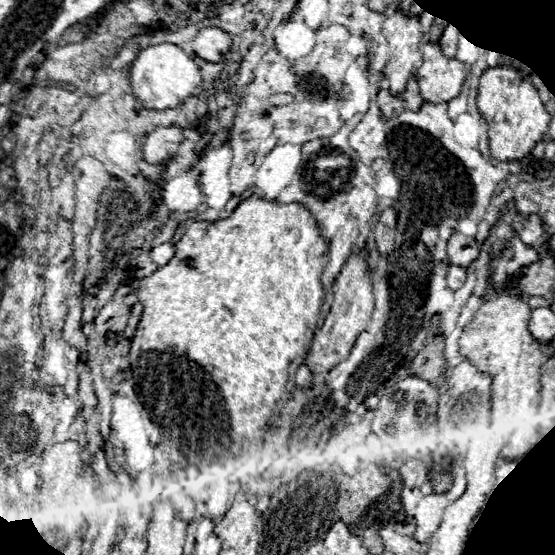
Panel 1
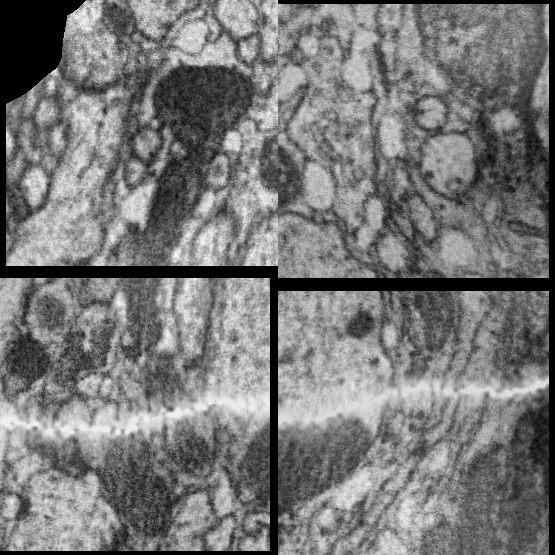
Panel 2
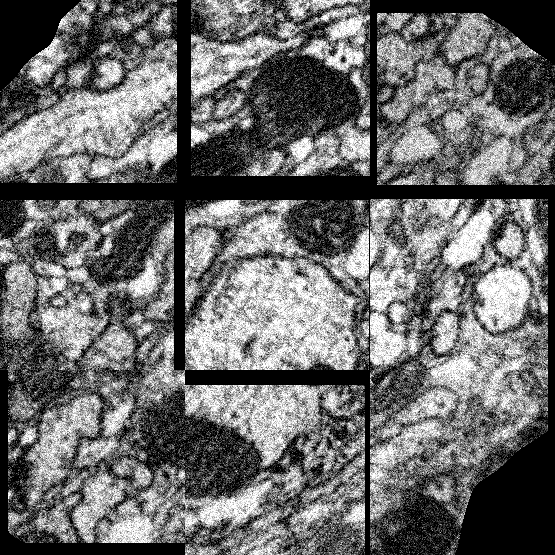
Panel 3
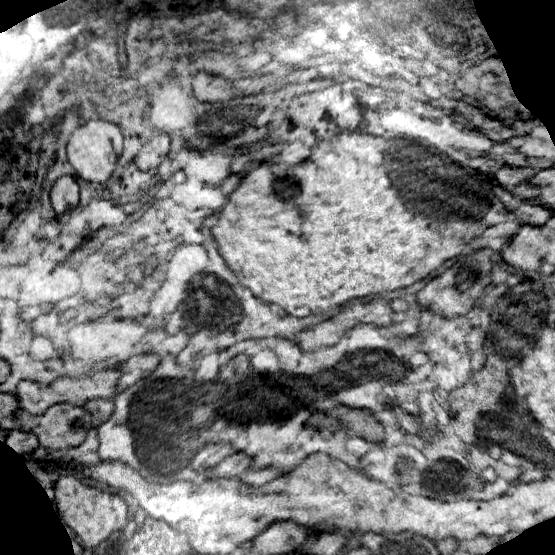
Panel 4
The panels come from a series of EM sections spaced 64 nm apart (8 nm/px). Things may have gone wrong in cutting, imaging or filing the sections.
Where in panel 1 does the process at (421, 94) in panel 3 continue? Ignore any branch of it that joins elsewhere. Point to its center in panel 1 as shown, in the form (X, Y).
(403, 33)

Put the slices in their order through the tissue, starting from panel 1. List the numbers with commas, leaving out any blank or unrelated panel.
1, 2, 3, 4

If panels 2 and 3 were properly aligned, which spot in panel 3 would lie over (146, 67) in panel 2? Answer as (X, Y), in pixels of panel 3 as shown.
(274, 43)

